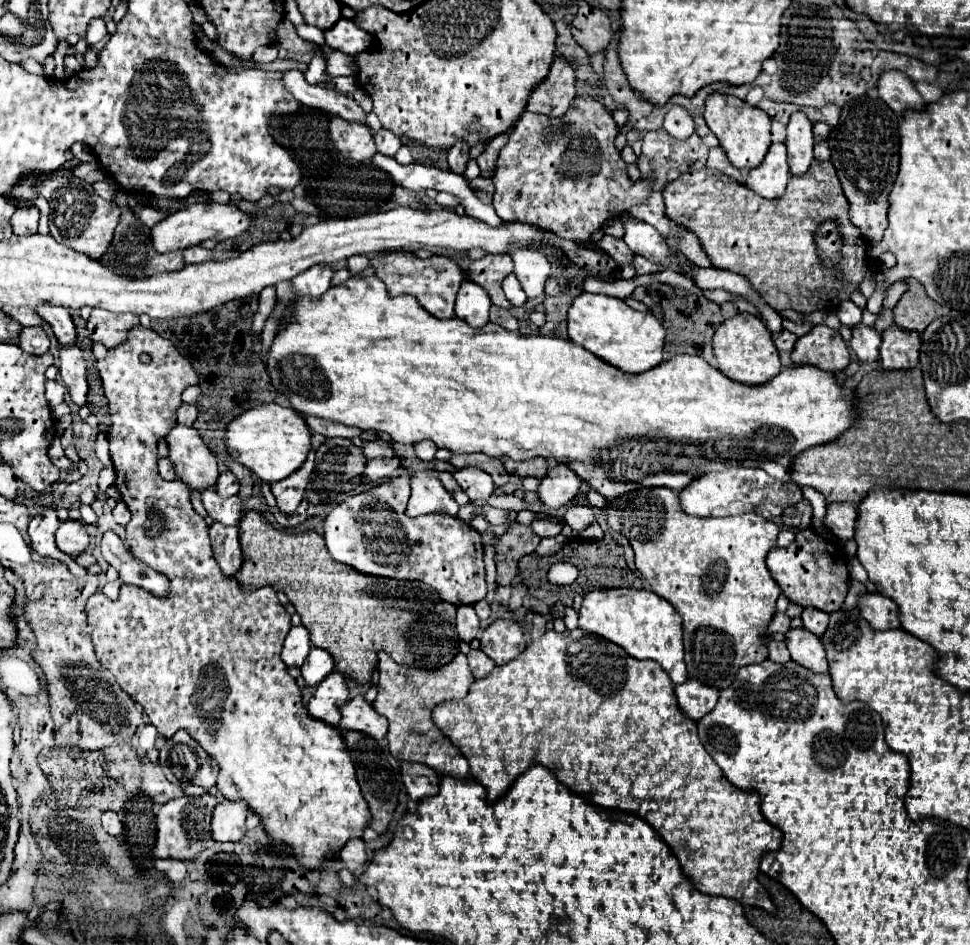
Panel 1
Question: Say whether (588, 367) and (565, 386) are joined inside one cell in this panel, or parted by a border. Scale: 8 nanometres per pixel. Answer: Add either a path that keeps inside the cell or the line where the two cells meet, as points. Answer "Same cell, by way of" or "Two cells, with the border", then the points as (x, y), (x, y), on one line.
Same cell, by way of (575, 372)

